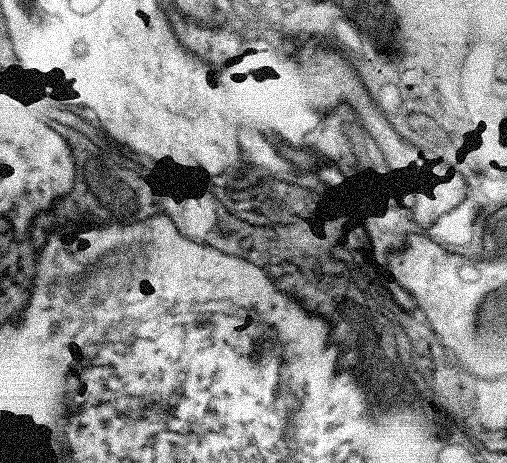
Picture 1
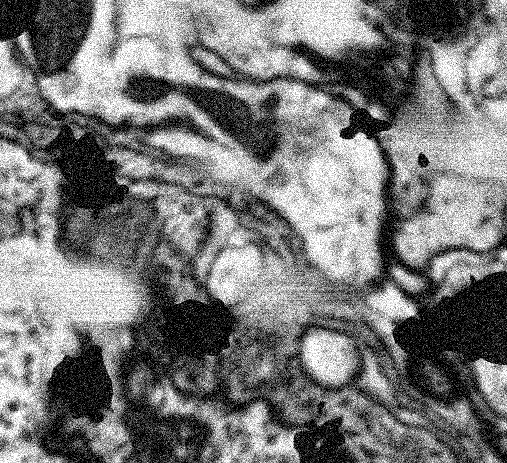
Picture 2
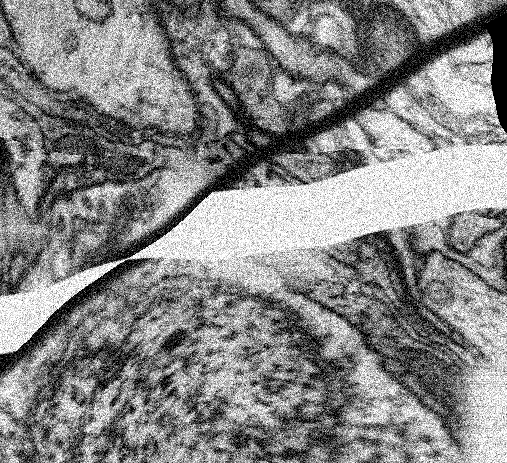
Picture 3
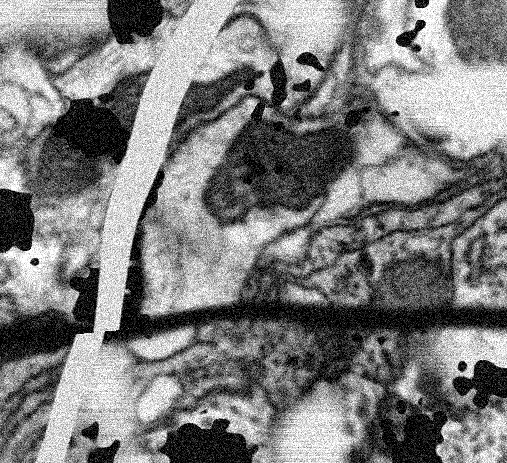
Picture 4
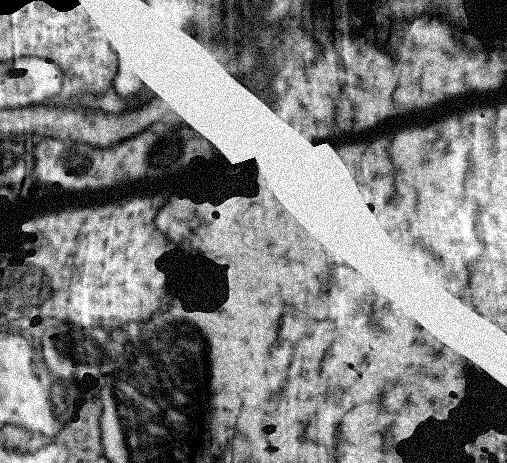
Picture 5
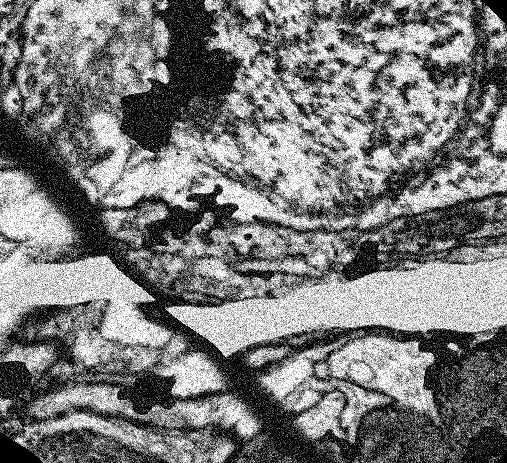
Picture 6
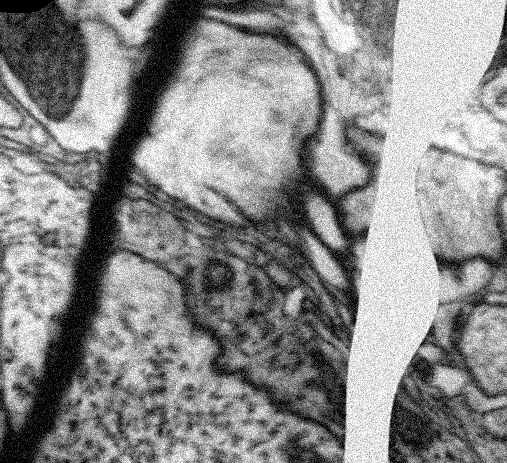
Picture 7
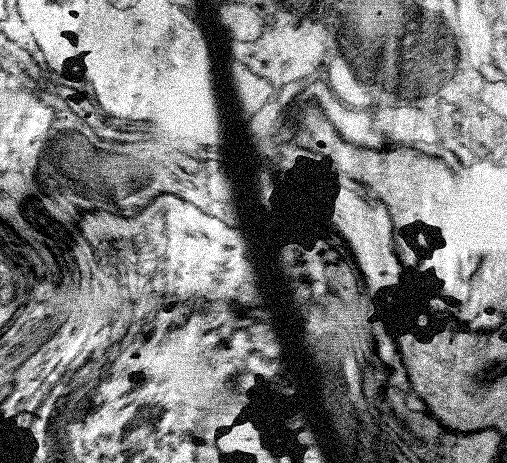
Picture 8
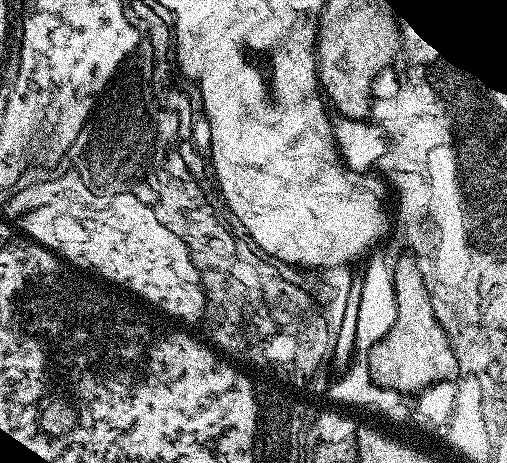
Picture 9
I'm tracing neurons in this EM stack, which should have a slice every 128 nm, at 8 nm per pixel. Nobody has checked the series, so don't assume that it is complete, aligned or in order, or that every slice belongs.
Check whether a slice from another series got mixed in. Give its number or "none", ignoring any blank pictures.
5

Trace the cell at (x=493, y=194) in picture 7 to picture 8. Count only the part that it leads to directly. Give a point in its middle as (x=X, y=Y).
(x=420, y=197)

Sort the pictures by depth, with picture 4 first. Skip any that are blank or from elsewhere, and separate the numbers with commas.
4, 2, 7, 9, 8, 1, 3, 6

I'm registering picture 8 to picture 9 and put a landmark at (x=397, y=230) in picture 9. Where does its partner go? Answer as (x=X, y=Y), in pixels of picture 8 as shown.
(x=316, y=152)

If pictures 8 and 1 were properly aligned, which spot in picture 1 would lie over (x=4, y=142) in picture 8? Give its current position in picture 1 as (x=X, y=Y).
(x=44, y=175)

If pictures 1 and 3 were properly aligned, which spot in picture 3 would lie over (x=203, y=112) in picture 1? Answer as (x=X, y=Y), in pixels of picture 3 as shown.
(x=195, y=107)

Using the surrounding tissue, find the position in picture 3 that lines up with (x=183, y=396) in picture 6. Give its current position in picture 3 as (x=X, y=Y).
(x=261, y=45)

